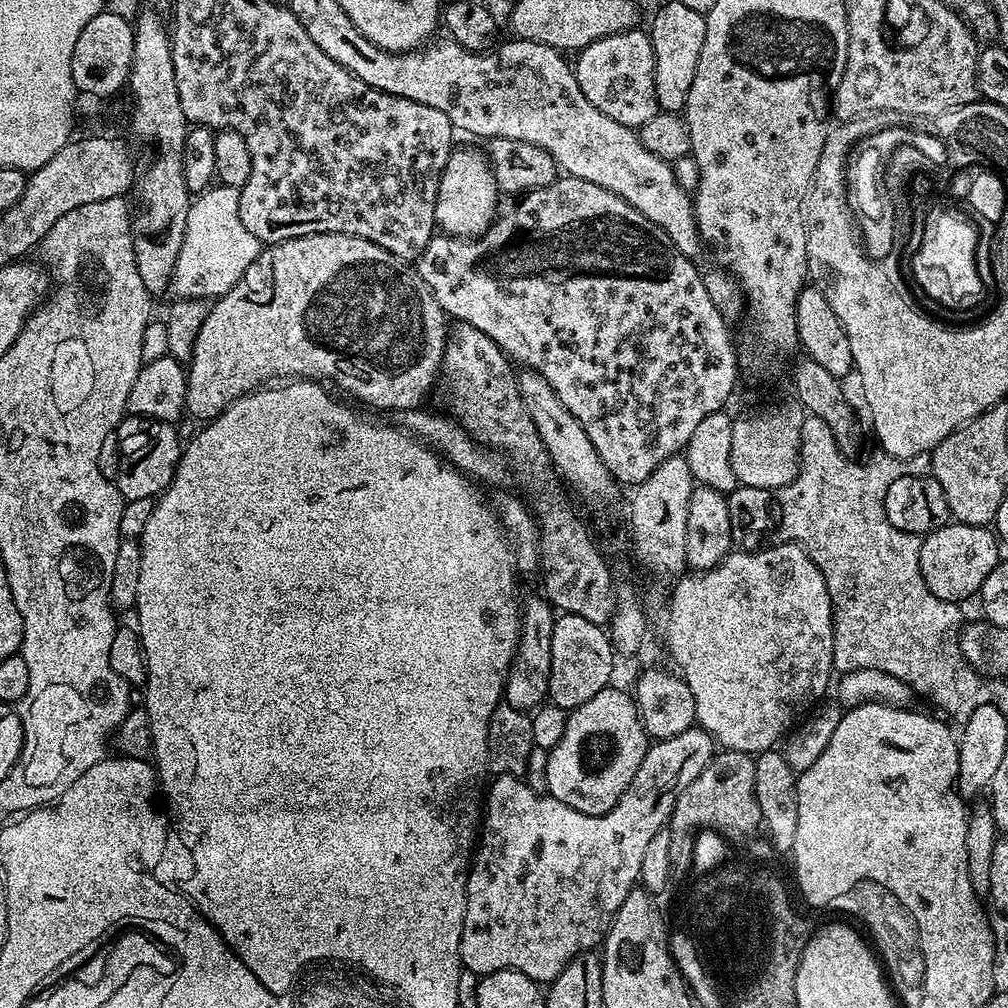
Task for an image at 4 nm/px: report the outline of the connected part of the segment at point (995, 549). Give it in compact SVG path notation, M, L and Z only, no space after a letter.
M955 522L943 524L920 541L922 578L930 594L960 604L979 593L982 582L986 582L986 574L990 574L990 570L994 570L994 566L1000 563L1000 551L1002 548L998 537L991 527L979 528Z

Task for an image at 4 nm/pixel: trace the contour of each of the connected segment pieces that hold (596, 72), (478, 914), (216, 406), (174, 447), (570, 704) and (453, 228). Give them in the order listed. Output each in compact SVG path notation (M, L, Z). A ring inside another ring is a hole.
M635 27L628 29L627 32L598 38L594 42L590 42L590 46L579 49L577 56L580 57L574 60L576 81L582 94L586 94L590 106L598 106L598 110L602 110L602 114L606 114L606 118L614 118L614 122L633 130L639 130L646 122L650 122L650 118L654 118L658 111L654 90L656 67L654 66L652 37L647 31L640 31L639 27Z
M699 726L687 728L682 734L674 734L665 740L655 741L642 758L642 766L638 766L638 774L634 774L634 782L630 782L630 786L622 794L620 801L606 814L597 816L582 814L578 810L566 806L566 802L558 802L558 798L534 791L521 777L507 774L497 775L496 781L493 779L486 788L486 799L482 804L482 831L479 833L478 843L475 845L468 870L466 918L462 922L462 938L460 939L461 965L465 969L475 972L478 977L489 976L492 972L512 968L515 972L526 974L537 982L551 982L558 974L562 974L564 967L578 953L595 949L603 941L608 927L612 924L612 919L616 916L618 906L622 906L622 902L626 900L626 894L630 894L632 889L637 887L646 846L650 842L650 838L654 838L654 834L658 834L658 830L667 825L672 815L672 808L676 804L676 795L682 790L686 790L686 786L690 786L690 782L694 782L694 778L698 778L698 774L702 774L702 770L712 760L713 755L712 736Z
M331 232L290 238L277 244L267 245L261 251L259 258L246 270L246 274L242 274L240 281L209 307L206 322L202 322L202 330L198 330L198 338L192 347L192 358L186 364L187 415L189 417L192 415L194 419L200 420L199 422L215 420L238 398L265 387L269 382L284 382L289 378L327 382L329 385L337 384L342 391L349 392L350 395L357 396L364 403L373 404L376 408L407 410L421 407L425 403L423 400L427 398L428 391L432 388L432 383L438 380L440 364L444 361L444 347L448 341L449 330L449 325L444 324L444 320L446 321L446 313L440 309L434 294L428 289L426 282L422 282L415 267L409 261L399 260L394 254L382 250L382 246L366 238Z
M125 415L116 427L115 439L120 439L120 465L114 475L114 487L124 496L125 501L137 500L138 498L156 498L161 492L168 489L169 482L174 478L176 467L180 461L182 451L182 439L176 433L177 425L166 420L151 420L145 416Z
M569 612L556 616L554 642L550 642L550 686L548 700L569 710L590 702L594 694L613 683L612 656L614 649L609 633L601 625L586 622Z
M457 147L448 155L436 195L436 222L441 233L471 238L480 236L498 215L498 189L487 155L476 148Z

